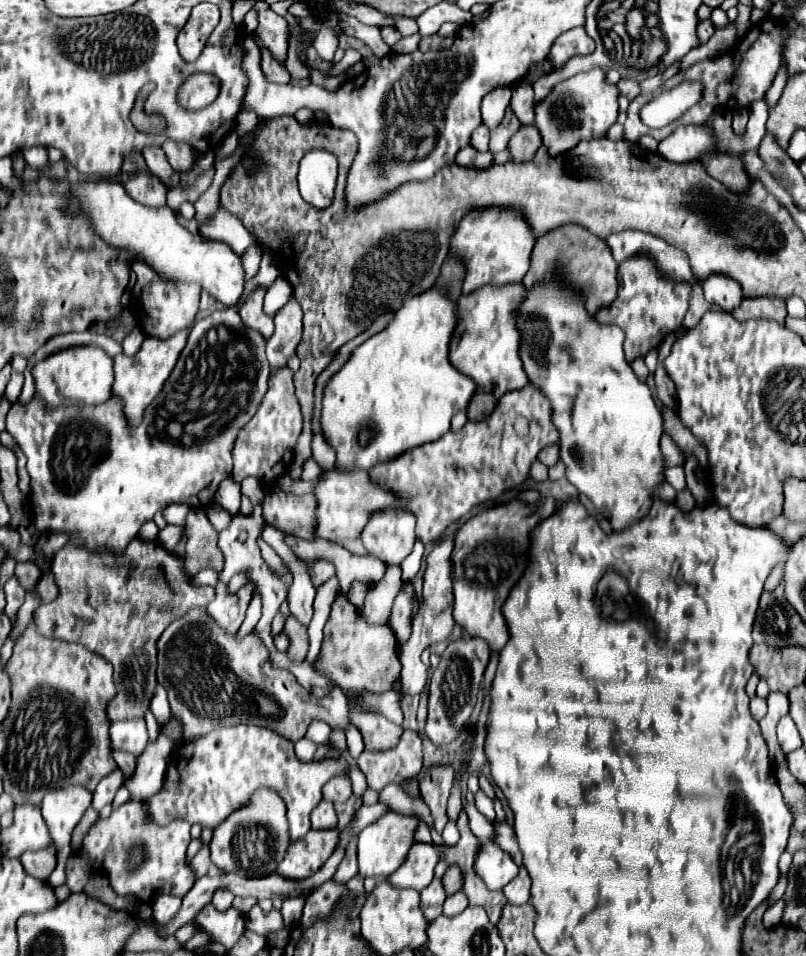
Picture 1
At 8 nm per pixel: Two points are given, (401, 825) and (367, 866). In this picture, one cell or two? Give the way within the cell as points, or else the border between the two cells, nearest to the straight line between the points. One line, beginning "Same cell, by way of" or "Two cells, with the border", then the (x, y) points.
Same cell, by way of (380, 850)

